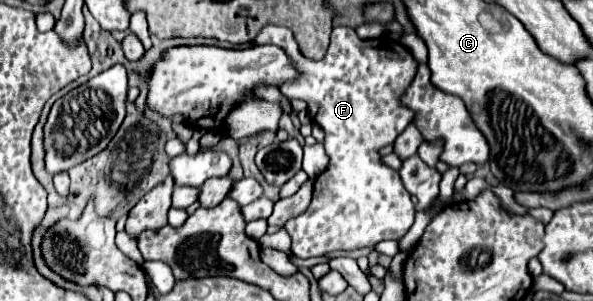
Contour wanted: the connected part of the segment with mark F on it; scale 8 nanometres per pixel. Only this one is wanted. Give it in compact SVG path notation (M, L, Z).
M277 25L263 27L253 39L253 45L277 45L291 59L293 67L299 71L299 77L281 85L281 93L285 97L299 97L307 103L309 117L325 131L325 151L331 157L329 167L315 179L315 191L307 211L285 223L285 229L291 235L291 249L295 257L309 259L337 249L351 251L351 245L375 245L377 239L403 237L405 231L413 225L415 207L399 173L379 161L381 157L377 149L383 145L391 145L397 135L403 133L405 127L413 121L413 113L397 103L397 95L401 95L409 87L409 81L413 81L413 73L417 71L417 61L413 59L413 55L393 39L363 41L351 27L333 27L331 45L321 61L309 61L307 57L301 57L297 43L293 41L293 33Z

